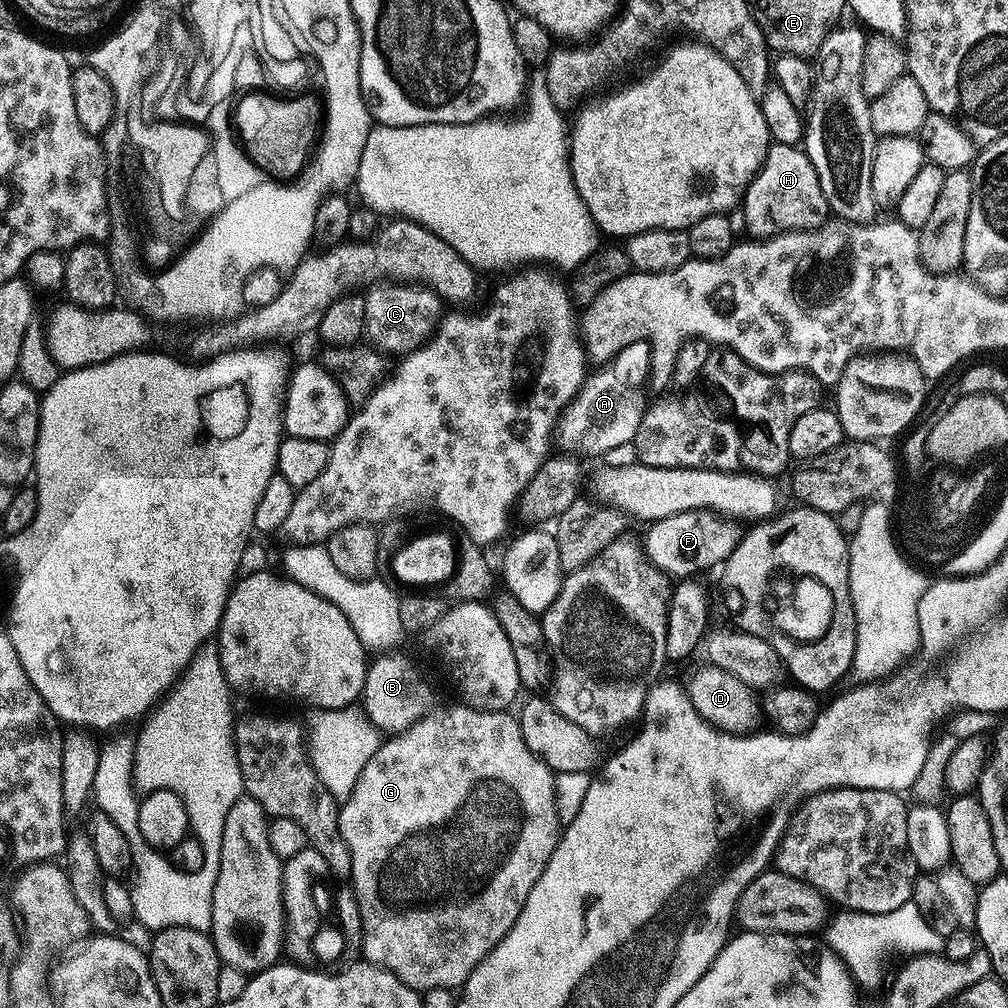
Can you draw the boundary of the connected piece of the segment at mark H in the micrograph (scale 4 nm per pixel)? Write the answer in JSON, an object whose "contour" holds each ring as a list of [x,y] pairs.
{"contour":[[[773,143],[769,147],[764,164],[744,192],[743,208],[747,235],[752,238],[769,238],[786,232],[821,228],[830,216],[818,174],[803,147],[795,144]]]}

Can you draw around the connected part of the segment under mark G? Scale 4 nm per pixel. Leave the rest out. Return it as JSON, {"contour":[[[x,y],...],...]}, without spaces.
{"contour":[[[456,702],[453,708],[433,707],[406,731],[389,735],[374,758],[366,762],[362,774],[358,774],[358,782],[348,799],[339,805],[338,826],[350,850],[352,863],[350,891],[356,897],[358,910],[362,914],[362,956],[368,959],[365,961],[377,968],[385,968],[399,983],[421,994],[439,988],[463,989],[478,962],[482,962],[482,958],[486,958],[486,954],[490,954],[490,950],[494,950],[494,946],[506,938],[510,926],[518,922],[518,914],[522,914],[526,898],[530,898],[530,890],[534,890],[534,882],[542,878],[542,870],[546,870],[546,862],[550,862],[550,854],[554,854],[556,844],[560,841],[562,820],[560,824],[560,816],[556,813],[555,779],[557,777],[546,766],[546,762],[542,762],[542,758],[535,756],[530,746],[526,746],[520,721],[508,710],[483,712],[463,702]]]}

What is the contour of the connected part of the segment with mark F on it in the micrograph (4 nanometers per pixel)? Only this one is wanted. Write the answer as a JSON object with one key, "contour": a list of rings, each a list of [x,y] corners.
{"contour":[[[694,508],[649,523],[648,534],[642,538],[642,546],[648,559],[669,577],[692,578],[697,575],[699,568],[723,565],[740,541],[742,528],[738,525],[735,519],[710,508]]]}

